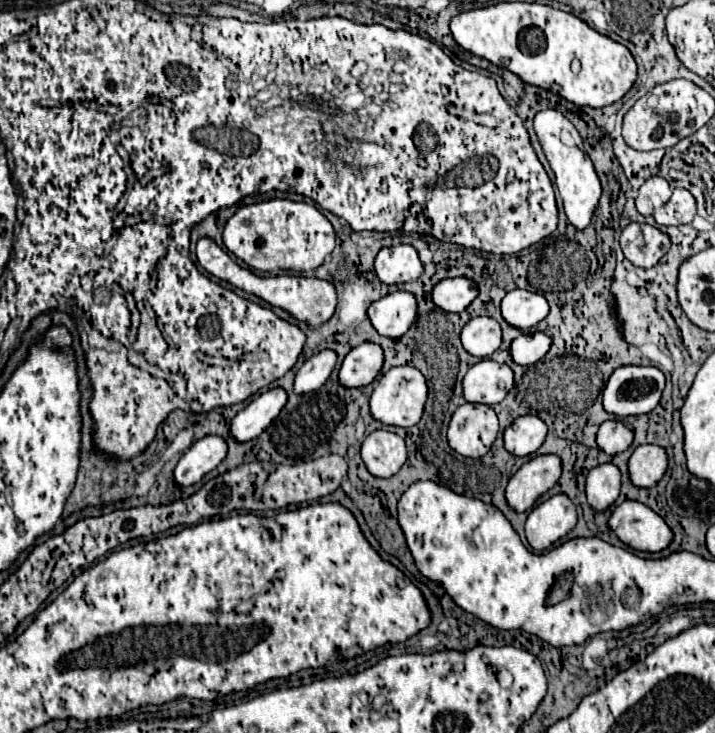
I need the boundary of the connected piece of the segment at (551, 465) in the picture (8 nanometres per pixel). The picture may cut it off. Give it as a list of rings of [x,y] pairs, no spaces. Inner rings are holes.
[[[553,454],[535,456],[525,462],[509,480],[505,498],[515,512],[527,512],[537,498],[557,484],[561,476],[561,460]]]

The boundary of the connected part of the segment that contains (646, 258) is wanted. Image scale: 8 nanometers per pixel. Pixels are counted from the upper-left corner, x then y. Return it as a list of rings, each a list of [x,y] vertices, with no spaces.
[[[631,222],[621,232],[621,250],[625,258],[639,268],[653,268],[671,248],[669,236],[649,224]]]

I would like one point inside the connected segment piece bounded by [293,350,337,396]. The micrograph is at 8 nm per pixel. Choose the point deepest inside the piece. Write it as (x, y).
(316, 370)

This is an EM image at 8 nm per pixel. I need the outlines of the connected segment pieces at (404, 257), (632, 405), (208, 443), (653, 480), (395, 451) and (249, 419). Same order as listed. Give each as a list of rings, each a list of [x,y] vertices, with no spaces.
[[[409,244],[383,248],[375,258],[375,272],[383,284],[413,282],[423,274],[417,250]]]
[[[621,366],[603,390],[603,410],[617,418],[649,414],[659,404],[663,388],[665,376],[659,368]]]
[[[205,436],[197,440],[179,460],[175,468],[175,486],[187,488],[197,484],[207,472],[217,468],[225,458],[227,444],[219,436]]]
[[[637,446],[629,458],[629,478],[637,488],[653,488],[667,470],[667,454],[661,446]]]
[[[375,430],[361,444],[361,460],[373,476],[389,478],[397,474],[407,460],[405,442],[395,432]]]
[[[273,388],[253,398],[241,412],[231,420],[229,432],[237,442],[255,440],[281,412],[287,402],[283,388]]]

